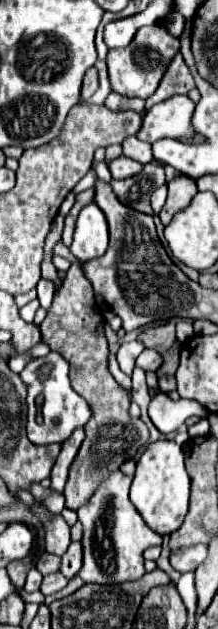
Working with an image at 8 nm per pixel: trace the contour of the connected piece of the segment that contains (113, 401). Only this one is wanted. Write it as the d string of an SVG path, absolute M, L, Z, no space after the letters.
M73 263L61 287L55 291L55 299L51 303L51 309L47 311L47 317L39 325L39 329L43 331L43 341L51 347L51 351L57 351L71 365L71 385L93 411L89 423L85 425L85 439L79 447L75 461L69 467L69 479L63 491L67 507L73 511L77 511L83 503L87 503L87 499L91 499L95 487L99 487L107 473L117 471L127 459L133 459L139 447L149 441L147 425L141 419L129 415L129 391L123 389L107 369L109 349L103 325L105 319L95 303L93 287L85 279L83 265Z

